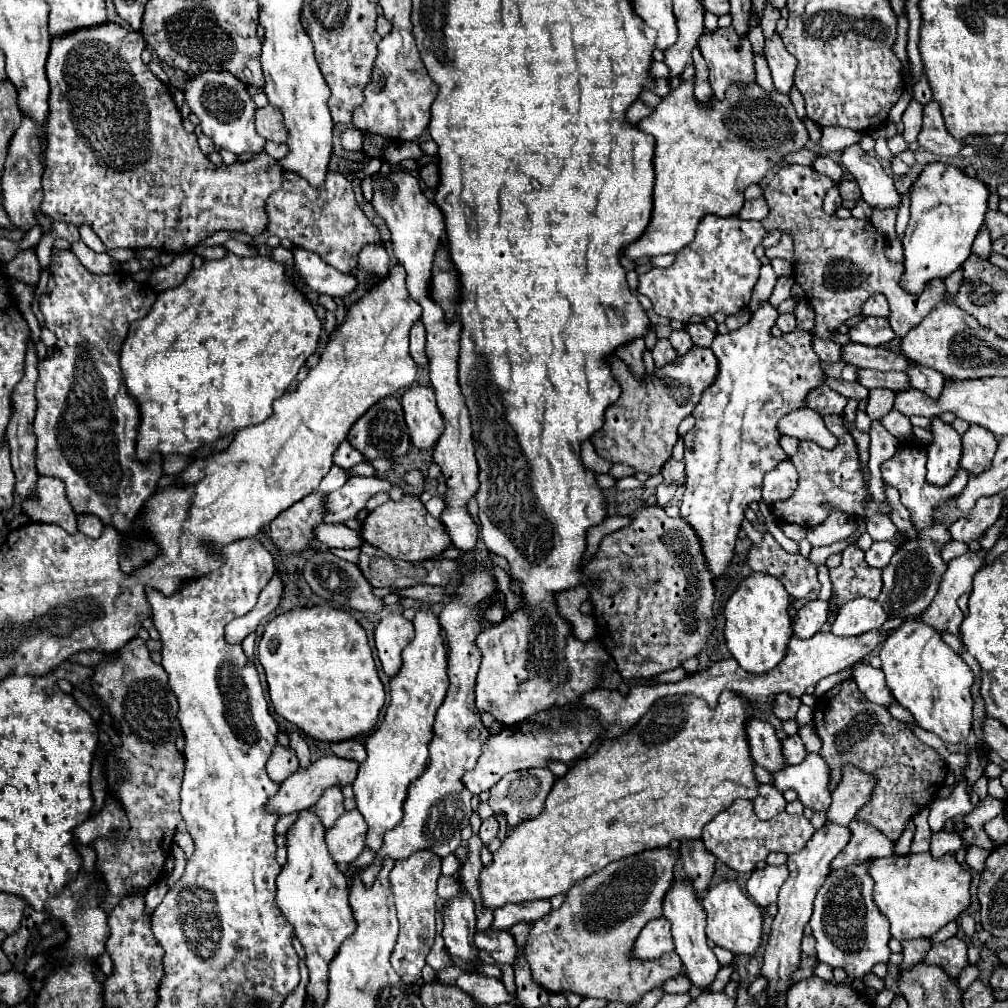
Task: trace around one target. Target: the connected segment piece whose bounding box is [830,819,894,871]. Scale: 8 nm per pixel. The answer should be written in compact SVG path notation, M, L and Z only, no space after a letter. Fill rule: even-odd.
M854 819L850 823L850 841L846 849L830 863L830 871L892 855L894 855L894 843L890 839L886 839L876 827Z

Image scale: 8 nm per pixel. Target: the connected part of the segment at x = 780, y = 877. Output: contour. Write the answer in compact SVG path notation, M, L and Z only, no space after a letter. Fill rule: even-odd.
M787 865L780 867L764 867L756 869L750 879L746 881L746 893L758 907L768 907L770 903L776 903L778 893L789 876Z

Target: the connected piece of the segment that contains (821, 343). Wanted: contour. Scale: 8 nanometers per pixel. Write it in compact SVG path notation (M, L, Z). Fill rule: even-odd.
M814 337L814 339L812 339L812 347L814 347L814 351L818 353L818 357L820 357L822 363L838 363L838 361L840 361L842 347L840 347L838 343Z

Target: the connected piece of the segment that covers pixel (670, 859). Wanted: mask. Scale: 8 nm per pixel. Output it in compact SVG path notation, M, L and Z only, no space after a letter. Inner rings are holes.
M668 847L650 849L614 861L606 865L606 869L578 881L578 885L574 885L568 891L566 901L560 905L560 909L550 911L546 917L532 923L524 947L524 957L532 971L532 981L544 987L548 993L576 993L580 997L594 997L634 1005L650 989L662 987L670 977L680 975L682 961L674 951L658 957L658 961L634 961L634 957L630 957L630 945L634 945L634 937L638 937L640 929L650 919L662 917L662 899L674 879L672 869L676 859L676 851Z

